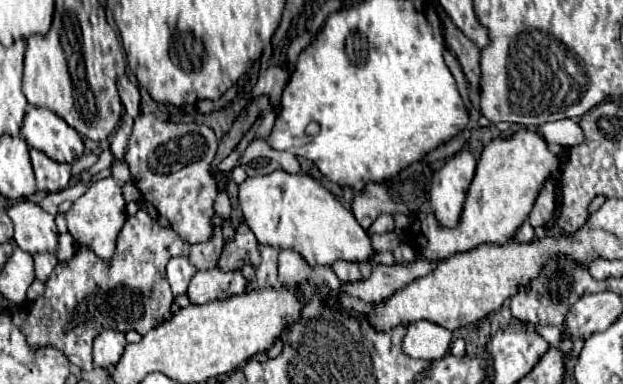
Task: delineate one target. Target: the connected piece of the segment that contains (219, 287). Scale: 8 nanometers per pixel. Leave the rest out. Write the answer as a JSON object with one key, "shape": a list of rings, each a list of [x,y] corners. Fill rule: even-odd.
{"shape":[[[219,268],[199,270],[187,288],[191,304],[207,304],[211,300],[225,300],[243,294],[247,280],[241,272],[221,272]]]}

